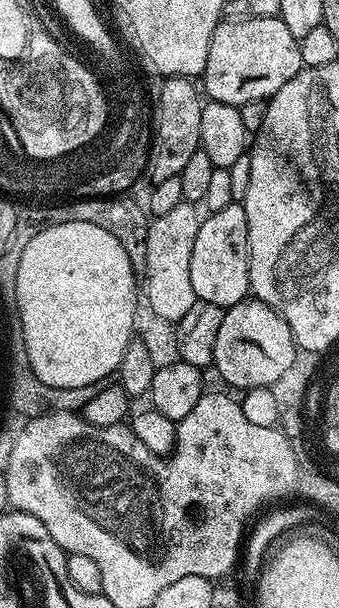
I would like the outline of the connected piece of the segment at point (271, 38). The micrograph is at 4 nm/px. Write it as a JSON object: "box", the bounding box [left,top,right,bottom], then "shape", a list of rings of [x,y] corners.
{"box":[200,16,304,105],"shape":[[[277,16],[272,18],[230,18],[220,22],[208,46],[208,62],[200,77],[209,99],[242,105],[257,100],[269,101],[304,65],[298,39]]]}

